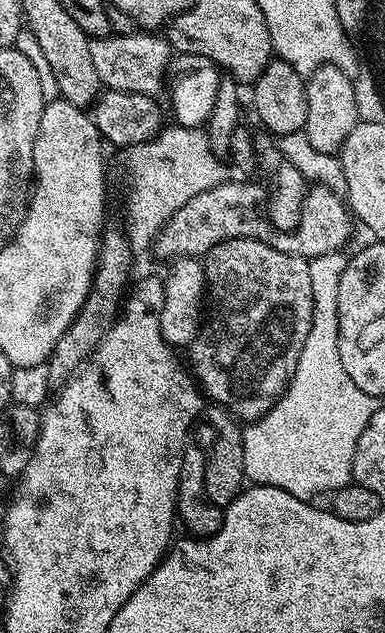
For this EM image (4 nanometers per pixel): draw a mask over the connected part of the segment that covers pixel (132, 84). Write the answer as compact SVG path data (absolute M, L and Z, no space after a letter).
M112 32L105 38L93 38L89 44L89 52L93 55L93 64L97 67L97 76L99 77L100 83L108 90L120 90L121 92L141 92L142 94L150 94L152 96L158 95L158 90L161 91L165 86L165 79L167 76L167 67L170 66L173 57L173 51L171 45L168 44L166 37L157 35L155 32L139 32L143 34L118 34L118 32Z

